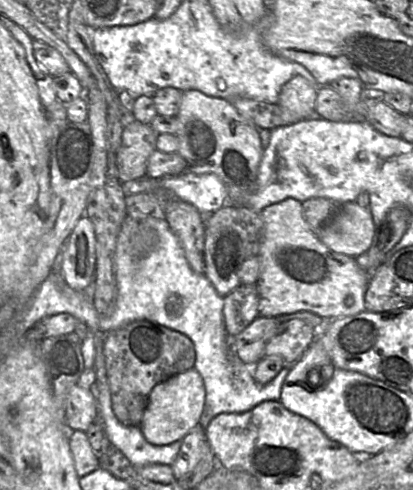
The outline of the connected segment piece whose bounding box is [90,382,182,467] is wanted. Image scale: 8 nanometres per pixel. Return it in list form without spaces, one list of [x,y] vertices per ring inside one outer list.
[[[96,382],[90,390],[97,399],[101,424],[108,440],[128,458],[134,467],[158,463],[172,465],[182,441],[168,445],[154,445],[147,441],[140,427],[128,426],[119,421],[112,407],[110,384],[101,385],[99,391]]]

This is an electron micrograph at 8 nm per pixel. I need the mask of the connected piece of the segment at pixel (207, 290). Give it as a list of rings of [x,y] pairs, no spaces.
[[[159,213],[145,217],[145,218],[141,218],[141,219],[135,219],[135,218],[127,216],[123,223],[123,226],[122,226],[121,232],[118,236],[118,239],[117,239],[114,260],[115,260],[115,269],[116,269],[116,280],[117,280],[117,300],[116,300],[115,309],[110,316],[101,317],[98,314],[97,310],[95,309],[95,306],[93,303],[95,283],[93,282],[93,280],[92,280],[90,286],[85,291],[74,290],[67,284],[62,272],[54,269],[55,268],[55,262],[54,262],[54,264],[52,265],[52,269],[50,271],[50,275],[38,287],[34,296],[30,300],[30,302],[29,302],[30,307],[28,309],[27,309],[27,306],[22,307],[22,310],[21,310],[20,316],[19,316],[19,321],[23,322],[23,329],[30,329],[36,322],[38,322],[39,320],[41,320],[45,317],[48,317],[48,316],[51,316],[54,314],[58,314],[58,313],[68,313],[68,314],[71,314],[73,317],[77,318],[82,324],[85,324],[89,329],[91,329],[94,332],[94,342],[95,342],[96,333],[107,334],[110,331],[119,329],[122,326],[125,326],[131,322],[134,322],[137,320],[148,320],[150,322],[154,322],[154,323],[157,323],[166,328],[180,332],[180,333],[186,335],[188,338],[190,338],[191,341],[193,342],[194,347],[195,347],[195,353],[196,353],[196,361],[195,361],[194,368],[201,374],[201,376],[204,380],[204,385],[205,385],[205,390],[206,390],[205,409],[212,415],[212,417],[216,417],[223,413],[246,412],[248,410],[253,409],[255,406],[257,406],[263,402],[276,401],[276,400],[280,399],[281,389],[282,389],[284,380],[289,372],[289,366],[285,366],[278,373],[278,375],[273,380],[271,380],[269,383],[260,384],[254,379],[250,366],[246,365],[239,358],[239,356],[236,354],[236,351],[235,351],[235,355],[231,353],[231,351],[229,350],[229,336],[227,335],[227,333],[225,331],[224,321],[223,321],[223,313],[222,313],[225,297],[220,296],[216,292],[216,290],[214,289],[214,287],[212,286],[212,284],[206,278],[205,275],[198,274],[191,268],[190,264],[188,264],[188,260],[185,256],[184,249],[183,249],[182,245],[180,244],[179,239],[177,238],[177,236],[174,234],[174,232],[170,228],[169,223],[164,216],[160,215]]]

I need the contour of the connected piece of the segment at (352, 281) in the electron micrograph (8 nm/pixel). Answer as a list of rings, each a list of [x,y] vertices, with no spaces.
[[[287,198],[260,213],[263,235],[257,256],[260,275],[256,282],[259,315],[278,317],[311,312],[324,319],[336,319],[365,311],[365,294],[370,282],[357,258],[327,248],[303,215],[302,202]]]

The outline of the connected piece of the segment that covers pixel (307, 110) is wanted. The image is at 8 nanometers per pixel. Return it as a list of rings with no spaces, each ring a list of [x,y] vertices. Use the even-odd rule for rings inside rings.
[[[302,76],[287,81],[279,94],[277,105],[284,114],[284,125],[308,119],[314,112],[317,87]]]

